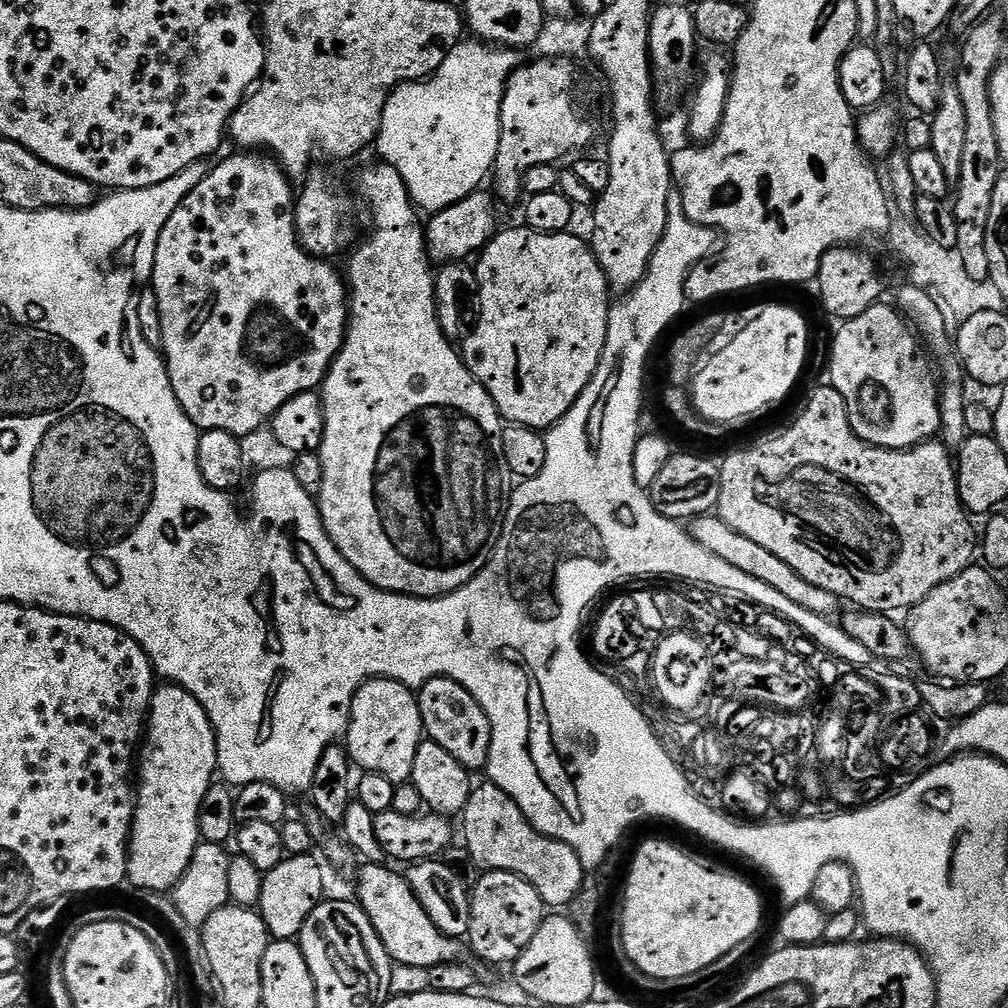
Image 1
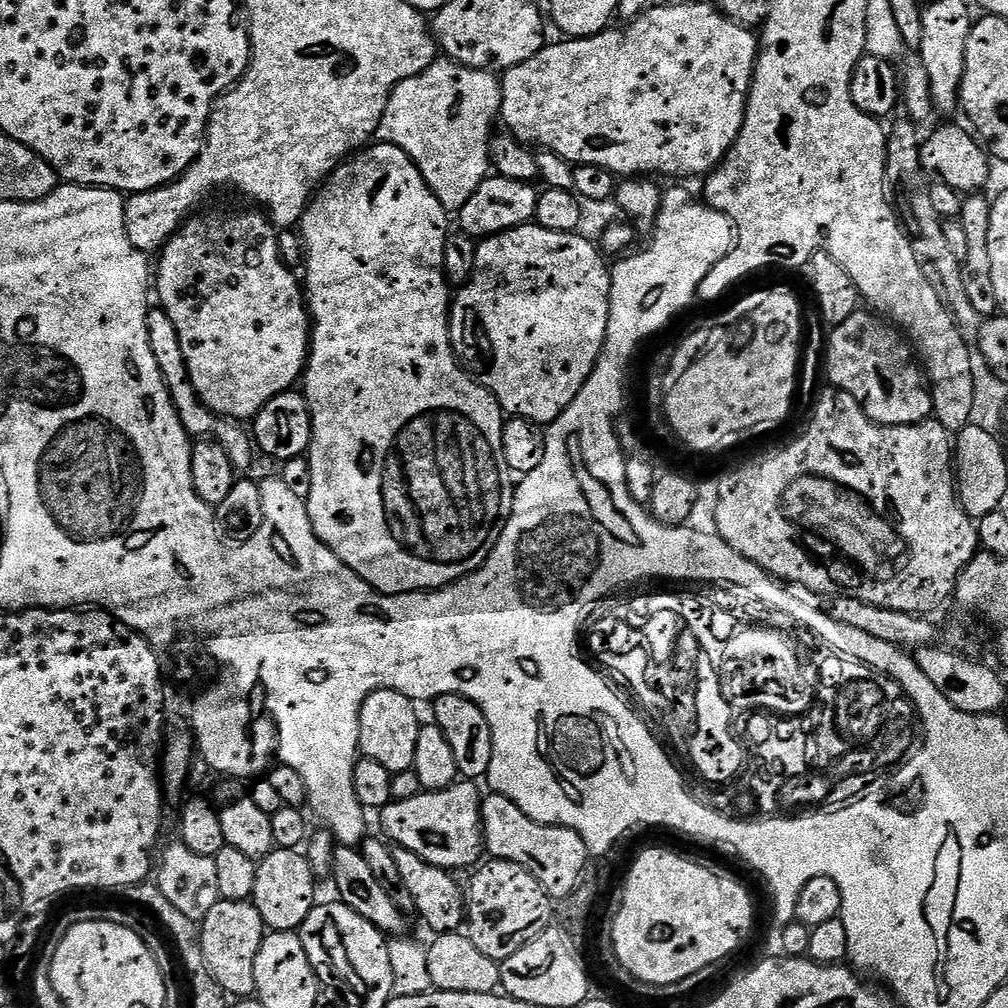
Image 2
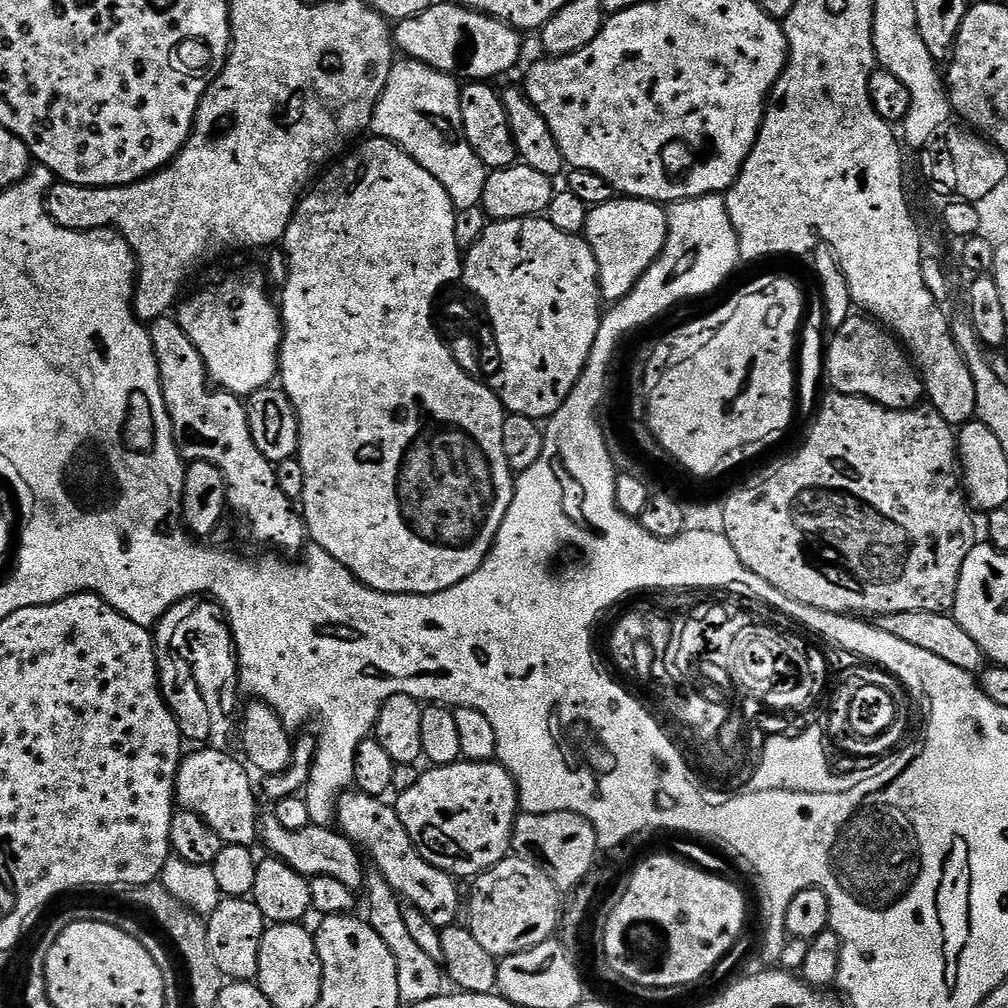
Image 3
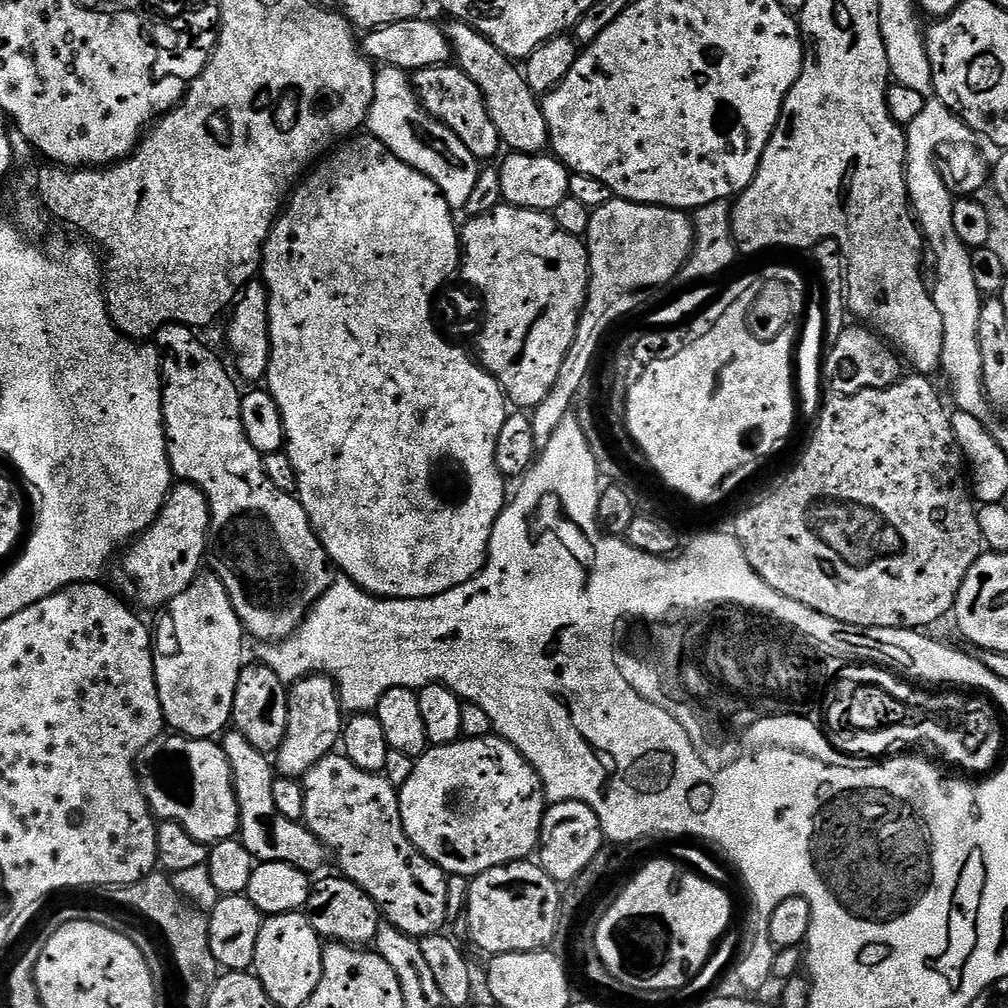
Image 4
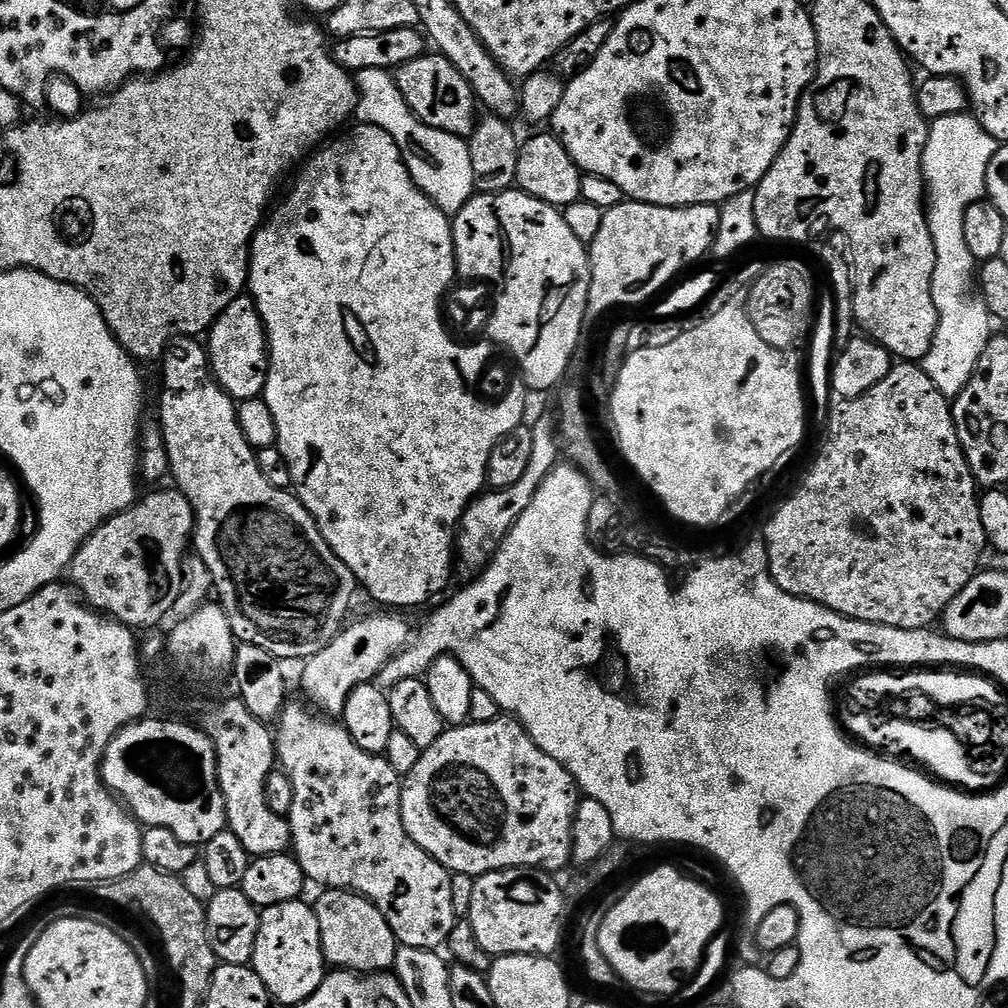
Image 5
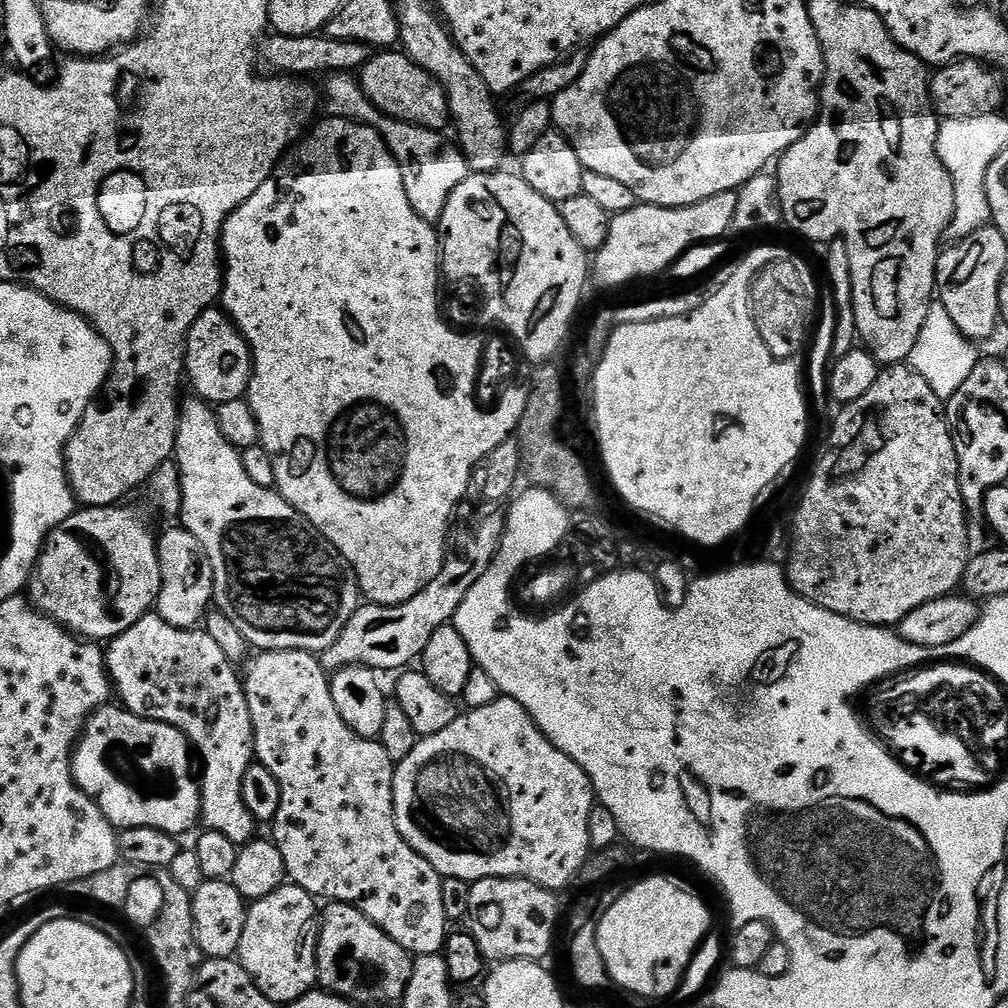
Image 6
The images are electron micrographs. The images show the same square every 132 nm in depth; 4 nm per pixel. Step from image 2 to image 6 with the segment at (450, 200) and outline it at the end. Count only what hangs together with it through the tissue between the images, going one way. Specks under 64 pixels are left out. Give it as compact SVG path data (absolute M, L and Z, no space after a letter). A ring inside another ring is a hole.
M337 72L329 75L322 90L322 104L328 107L327 115L332 118L347 118L358 124L369 124L374 131L379 132L394 158L400 163L406 186L406 198L410 198L410 206L424 220L438 222L446 210L446 202L450 194L462 183L470 169L468 160L455 143L447 144L439 131L431 128L419 128L401 120L390 118L384 112L379 112L366 98L360 88L360 81L355 75L347 72Z

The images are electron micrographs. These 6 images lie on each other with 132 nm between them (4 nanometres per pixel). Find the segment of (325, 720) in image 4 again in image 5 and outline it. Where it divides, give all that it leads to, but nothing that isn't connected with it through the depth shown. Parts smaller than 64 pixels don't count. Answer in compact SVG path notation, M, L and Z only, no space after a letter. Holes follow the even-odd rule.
M388 615L392 616L364 616L352 625L349 623L318 654L303 661L304 673L300 676L300 684L308 695L307 703L313 709L332 718L343 717L349 694L360 684L375 681L380 671L409 647L413 639L411 626L400 617L403 615Z

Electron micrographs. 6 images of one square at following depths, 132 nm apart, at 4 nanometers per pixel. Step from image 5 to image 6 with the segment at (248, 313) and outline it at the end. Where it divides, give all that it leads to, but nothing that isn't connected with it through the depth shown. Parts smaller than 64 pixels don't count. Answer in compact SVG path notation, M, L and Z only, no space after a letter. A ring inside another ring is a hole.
M213 306L207 308L190 326L188 341L184 343L184 366L186 369L187 383L192 383L192 388L197 397L203 400L205 404L219 406L226 402L245 399L248 395L248 387L252 381L252 345L249 340L236 329L228 313L223 307Z

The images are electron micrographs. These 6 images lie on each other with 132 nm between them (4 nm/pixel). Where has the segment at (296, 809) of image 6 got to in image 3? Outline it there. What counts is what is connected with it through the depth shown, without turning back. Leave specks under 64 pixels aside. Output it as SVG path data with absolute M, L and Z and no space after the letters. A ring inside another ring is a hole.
M349 790L341 794L334 809L334 824L344 833L347 840L359 846L365 853L372 855L371 863L390 882L401 901L407 902L411 907L422 910L436 928L447 928L457 923L462 912L460 892L456 889L457 881L447 872L438 870L414 846L410 834L406 834L406 826L398 818L395 807L385 802L381 797L371 796L359 790Z

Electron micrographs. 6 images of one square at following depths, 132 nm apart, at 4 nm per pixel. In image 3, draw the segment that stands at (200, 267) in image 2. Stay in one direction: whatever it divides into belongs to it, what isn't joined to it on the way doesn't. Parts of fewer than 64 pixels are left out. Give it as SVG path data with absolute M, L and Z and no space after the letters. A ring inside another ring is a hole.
M240 272L237 276L228 276L221 284L212 284L192 297L181 299L175 309L174 318L180 328L194 342L194 350L208 371L209 381L217 389L232 392L238 397L247 398L258 390L269 387L277 379L280 366L280 339L284 337L282 321L277 305L268 297L266 276L260 272Z

